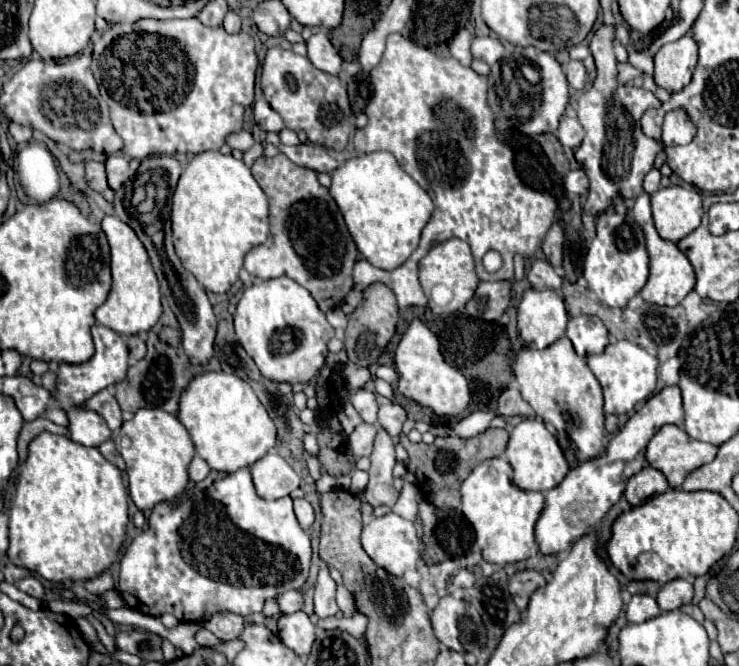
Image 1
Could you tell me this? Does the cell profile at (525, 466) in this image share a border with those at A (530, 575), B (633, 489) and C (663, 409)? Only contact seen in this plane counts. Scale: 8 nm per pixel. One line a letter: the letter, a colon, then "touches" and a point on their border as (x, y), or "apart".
A: apart
B: apart
C: touches (559, 483)

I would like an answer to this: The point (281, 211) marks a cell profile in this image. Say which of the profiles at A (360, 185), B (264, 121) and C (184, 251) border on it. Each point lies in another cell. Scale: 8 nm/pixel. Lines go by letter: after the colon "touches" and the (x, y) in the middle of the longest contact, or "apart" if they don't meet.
A: touches (344, 221)
B: apart
C: touches (259, 186)

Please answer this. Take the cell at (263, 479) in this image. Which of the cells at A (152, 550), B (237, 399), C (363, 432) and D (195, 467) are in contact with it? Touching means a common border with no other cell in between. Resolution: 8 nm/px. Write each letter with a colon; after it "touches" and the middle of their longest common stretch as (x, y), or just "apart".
A: touches (258, 494)
B: touches (259, 459)
C: apart
D: apart

